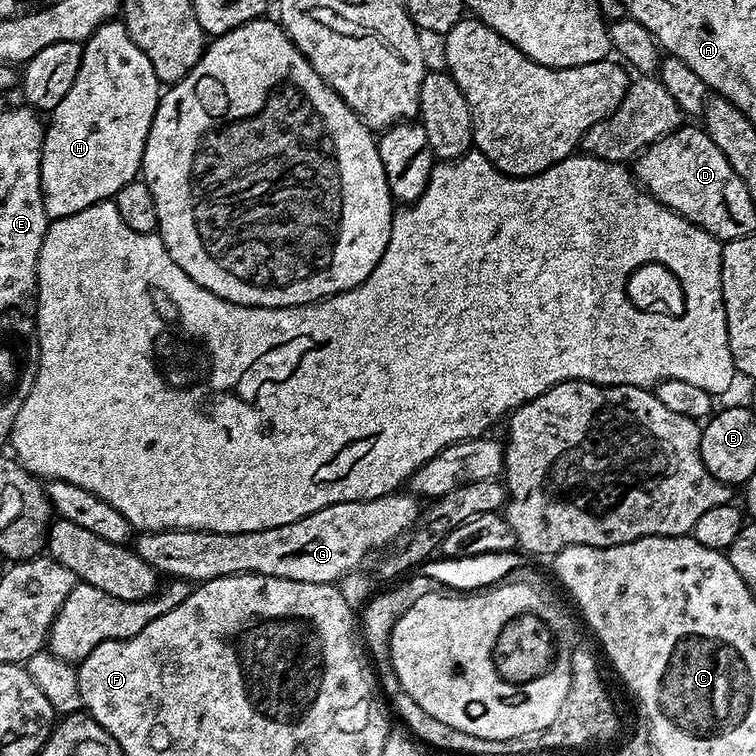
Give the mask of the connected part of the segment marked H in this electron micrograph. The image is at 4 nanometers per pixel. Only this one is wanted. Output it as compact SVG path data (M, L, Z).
M119 19L108 21L93 36L88 37L84 44L84 53L82 54L82 62L78 70L78 78L74 78L74 86L70 86L66 98L62 98L62 102L58 102L58 106L52 109L50 113L52 125L50 123L47 125L44 134L44 153L40 159L40 181L44 191L44 208L48 212L49 217L69 216L75 212L81 212L83 208L89 208L91 204L101 204L104 200L112 200L116 192L122 190L122 186L126 186L132 180L137 179L144 162L146 138L156 113L156 105L160 103L161 95L162 85L154 74L154 66L150 66L150 58L146 58L146 54L142 54L142 50L138 50L134 38L130 38L128 27Z

